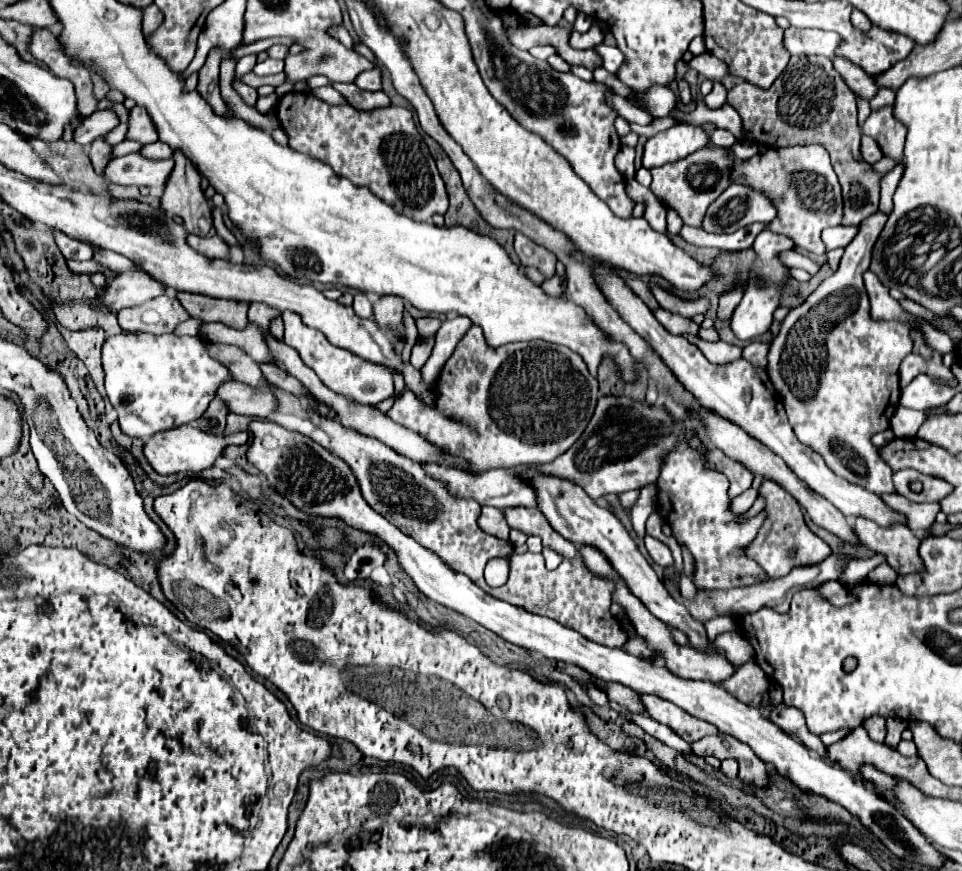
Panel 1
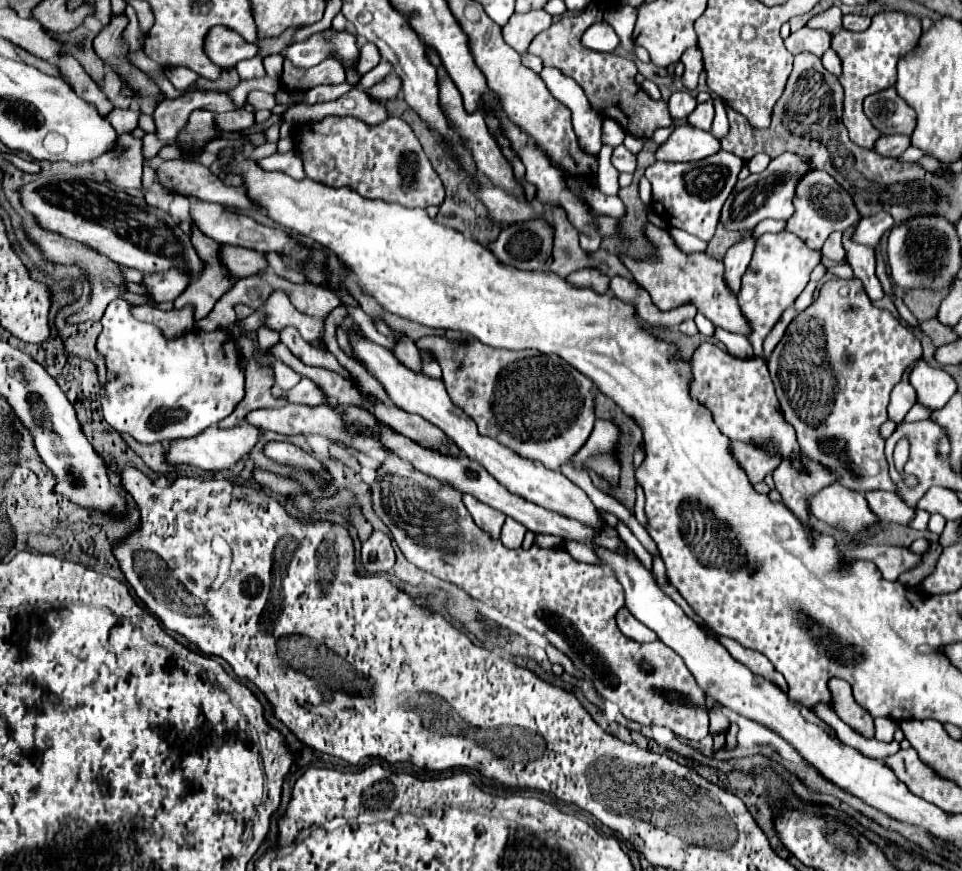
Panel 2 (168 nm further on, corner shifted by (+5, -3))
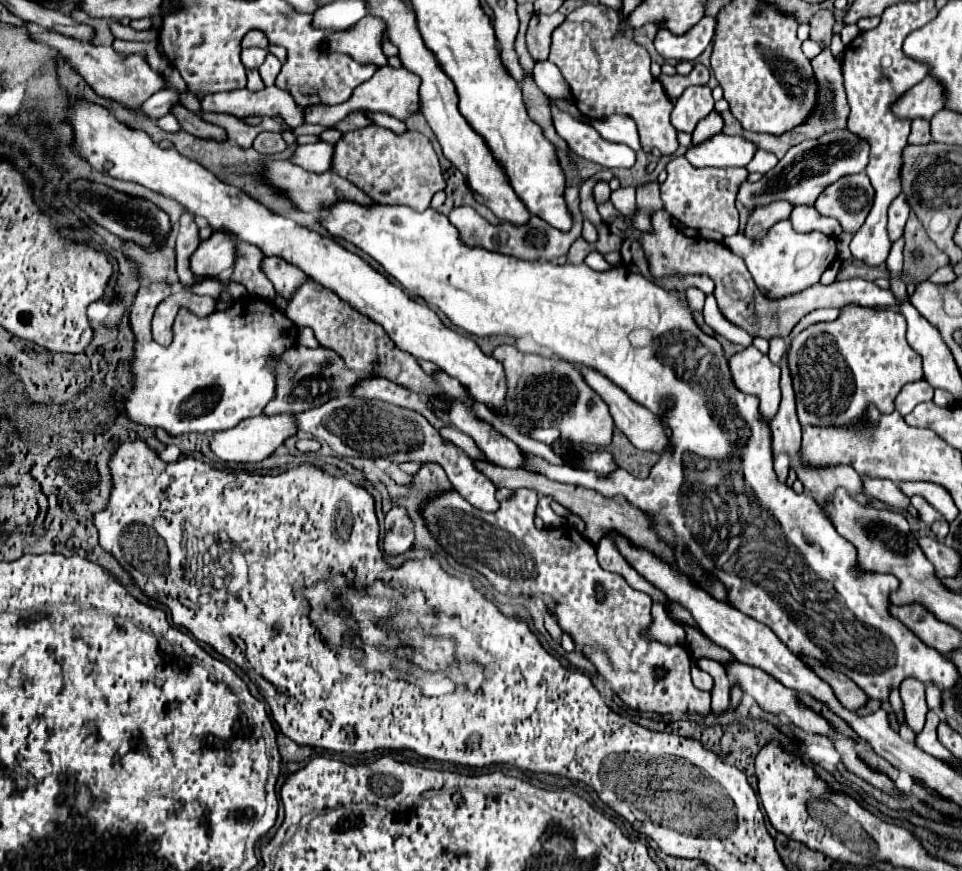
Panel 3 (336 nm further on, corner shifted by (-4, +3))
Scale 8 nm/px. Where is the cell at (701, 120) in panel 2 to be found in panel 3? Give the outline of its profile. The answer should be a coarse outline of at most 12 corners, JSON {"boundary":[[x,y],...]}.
{"boundary":[[720,113],[698,121],[692,143],[702,143],[722,131]]}

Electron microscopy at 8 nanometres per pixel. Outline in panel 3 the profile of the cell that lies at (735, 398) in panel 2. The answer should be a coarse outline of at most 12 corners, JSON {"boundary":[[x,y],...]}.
{"boundary":[[756,347],[728,359],[736,389],[760,399],[772,421],[780,367]]}

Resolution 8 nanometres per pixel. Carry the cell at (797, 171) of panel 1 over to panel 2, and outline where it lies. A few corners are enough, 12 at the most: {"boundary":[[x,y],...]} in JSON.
{"boundary":[[829,173],[799,181],[787,231],[821,249],[861,217]]}

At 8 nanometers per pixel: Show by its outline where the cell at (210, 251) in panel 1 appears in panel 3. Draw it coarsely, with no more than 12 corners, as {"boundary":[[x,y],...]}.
{"boundary":[[264,257],[262,271],[286,299],[308,281],[282,257]]}

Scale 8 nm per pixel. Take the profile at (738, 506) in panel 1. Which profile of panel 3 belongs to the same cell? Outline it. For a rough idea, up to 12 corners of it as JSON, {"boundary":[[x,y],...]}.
{"boundary":[[788,455],[774,459],[776,477],[786,481],[788,477]]}

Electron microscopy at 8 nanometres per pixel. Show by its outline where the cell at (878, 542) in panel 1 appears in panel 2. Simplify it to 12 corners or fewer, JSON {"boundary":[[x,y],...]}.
{"boundary":[[829,485],[807,499],[817,519],[857,533],[879,521],[863,493]]}

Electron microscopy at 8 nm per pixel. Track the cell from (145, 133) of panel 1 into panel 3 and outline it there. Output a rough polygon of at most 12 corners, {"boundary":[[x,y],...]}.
{"boundary":[[276,85],[202,95],[204,113],[280,115],[292,129],[304,109]]}

